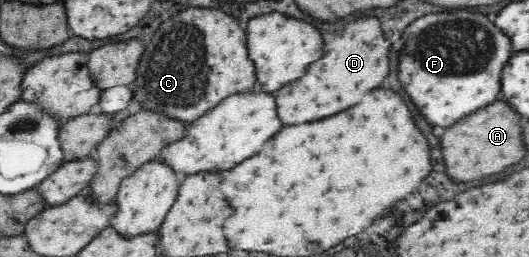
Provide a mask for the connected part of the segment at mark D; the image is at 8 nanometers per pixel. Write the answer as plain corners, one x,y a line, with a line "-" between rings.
375,17
357,19
347,23
331,43
325,43
325,55
307,67
307,73
275,93
277,113
285,125
311,123
333,113
339,113
355,103
361,103
361,97
379,87
389,75
389,49
391,45
383,37
381,23

